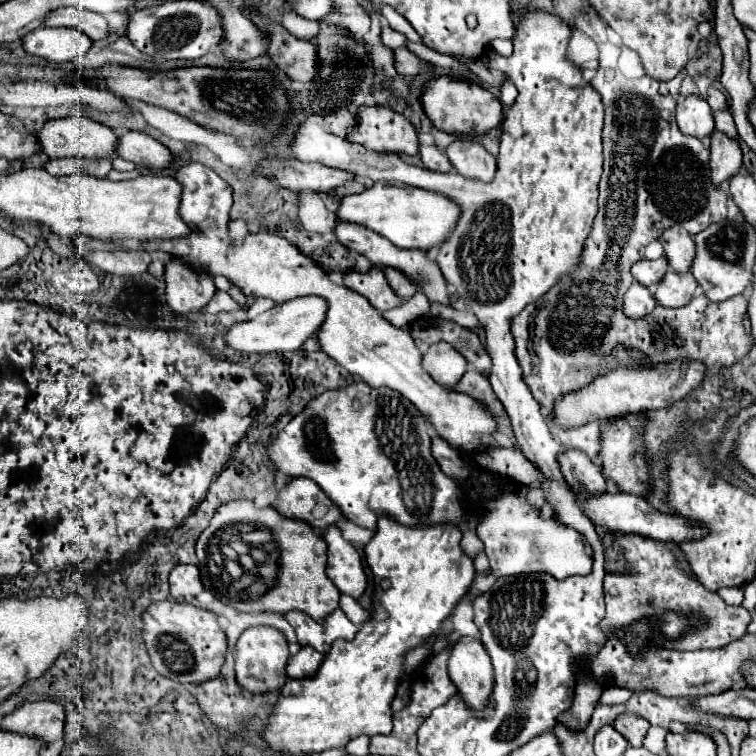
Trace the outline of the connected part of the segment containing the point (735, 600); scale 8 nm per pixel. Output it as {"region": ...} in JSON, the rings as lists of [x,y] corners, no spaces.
{"region":[[[724,587],[717,591],[728,605],[741,605],[744,599],[743,589],[740,587]]]}

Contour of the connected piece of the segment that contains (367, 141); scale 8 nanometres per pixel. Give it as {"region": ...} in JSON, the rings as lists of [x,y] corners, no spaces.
{"region":[[[364,105],[364,109],[358,109],[356,121],[358,125],[346,135],[348,141],[378,153],[418,153],[416,129],[404,115],[394,113],[390,107]]]}

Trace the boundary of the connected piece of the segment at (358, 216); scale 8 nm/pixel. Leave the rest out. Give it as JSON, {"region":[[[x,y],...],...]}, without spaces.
{"region":[[[374,183],[370,189],[364,189],[364,193],[358,195],[346,195],[340,201],[340,207],[336,211],[338,219],[364,225],[378,235],[386,237],[400,249],[420,249],[430,251],[432,247],[442,245],[446,237],[454,231],[454,225],[458,223],[460,211],[456,201],[450,201],[450,197],[442,197],[442,193],[430,193],[426,189],[404,185],[404,191],[410,193],[396,193],[402,191],[396,185],[390,183]]]}

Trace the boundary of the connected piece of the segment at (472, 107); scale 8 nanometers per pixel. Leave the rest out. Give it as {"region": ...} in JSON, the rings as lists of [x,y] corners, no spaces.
{"region":[[[448,75],[426,81],[420,91],[420,103],[436,129],[442,129],[446,133],[486,133],[502,121],[502,103],[488,89],[468,80],[452,79]]]}

